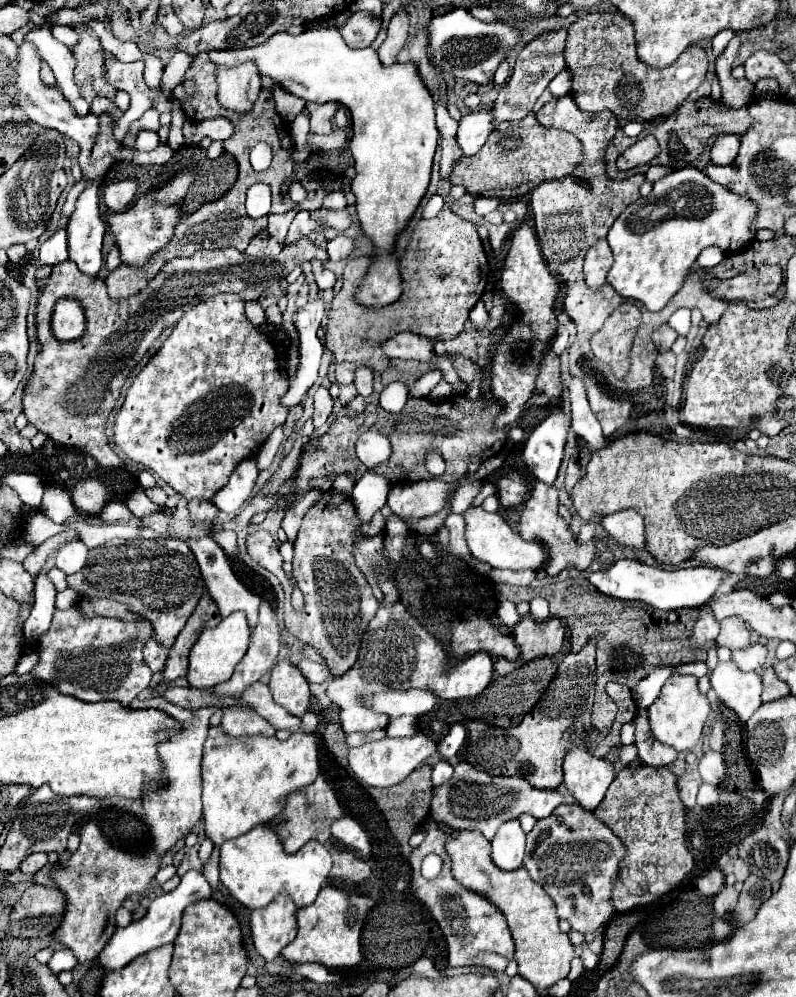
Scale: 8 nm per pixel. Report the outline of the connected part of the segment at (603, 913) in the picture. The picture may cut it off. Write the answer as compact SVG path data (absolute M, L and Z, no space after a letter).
M570 804L558 806L548 818L536 822L534 830L528 834L524 868L550 894L556 904L558 918L568 920L572 930L588 934L600 930L600 926L610 922L614 916L610 892L622 856L624 844L620 838L594 818L592 812L578 804Z

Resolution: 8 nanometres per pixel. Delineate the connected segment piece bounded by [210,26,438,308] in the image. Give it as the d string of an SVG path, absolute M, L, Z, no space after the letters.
M318 26L298 35L278 32L270 36L264 44L258 44L254 48L244 48L244 50L212 50L210 60L220 66L238 66L244 62L254 62L260 74L270 76L286 92L306 102L336 100L350 110L352 130L354 130L350 140L350 152L356 162L354 164L356 176L350 188L356 196L356 214L360 220L360 228L376 248L376 254L372 256L372 264L364 280L360 282L360 290L356 292L356 302L366 308L384 308L396 302L402 294L400 266L398 266L398 258L394 256L396 238L406 228L420 200L426 194L426 188L430 184L432 158L438 140L438 128L434 124L434 100L428 88L424 86L424 82L420 80L418 68L414 64L392 64L388 68L382 66L376 50L348 48L342 34L334 26Z

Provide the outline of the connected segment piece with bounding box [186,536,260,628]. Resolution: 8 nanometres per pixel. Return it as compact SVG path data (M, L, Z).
M204 536L204 538L192 538L192 540L186 540L188 546L192 546L192 552L196 554L196 560L200 564L200 572L202 572L202 578L206 582L206 588L212 596L212 600L218 604L220 608L220 614L226 618L230 616L232 612L236 610L242 610L248 618L248 624L250 628L256 626L258 622L258 606L260 606L260 596L256 596L254 592L250 592L232 572L230 564L228 564L228 558L224 554L224 550L210 538L210 536Z

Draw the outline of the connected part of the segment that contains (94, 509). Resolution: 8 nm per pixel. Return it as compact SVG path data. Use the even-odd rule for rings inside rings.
M82 480L72 488L72 500L80 512L98 514L110 500L110 490L100 480Z

